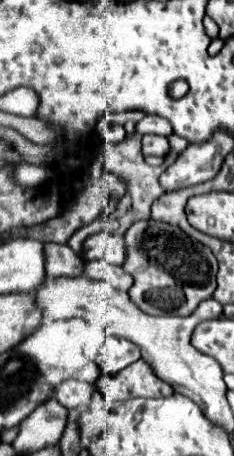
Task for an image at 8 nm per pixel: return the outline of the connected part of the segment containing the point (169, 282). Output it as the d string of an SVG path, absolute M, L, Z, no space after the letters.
M136 221L130 227L130 275L134 275L134 285L128 291L132 301L150 315L192 315L200 301L210 299L216 289L218 261L214 253L200 241L190 239L180 227L160 223L160 221Z

